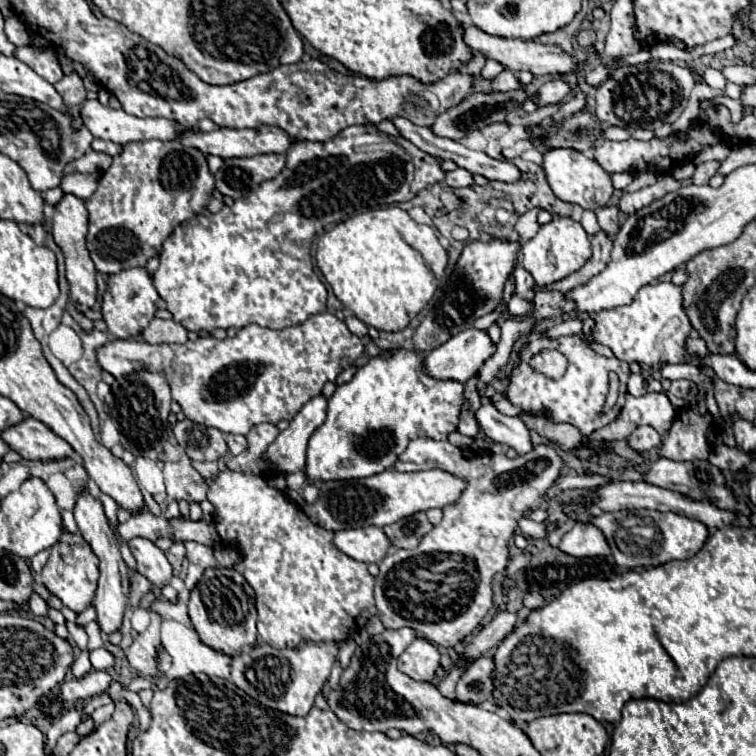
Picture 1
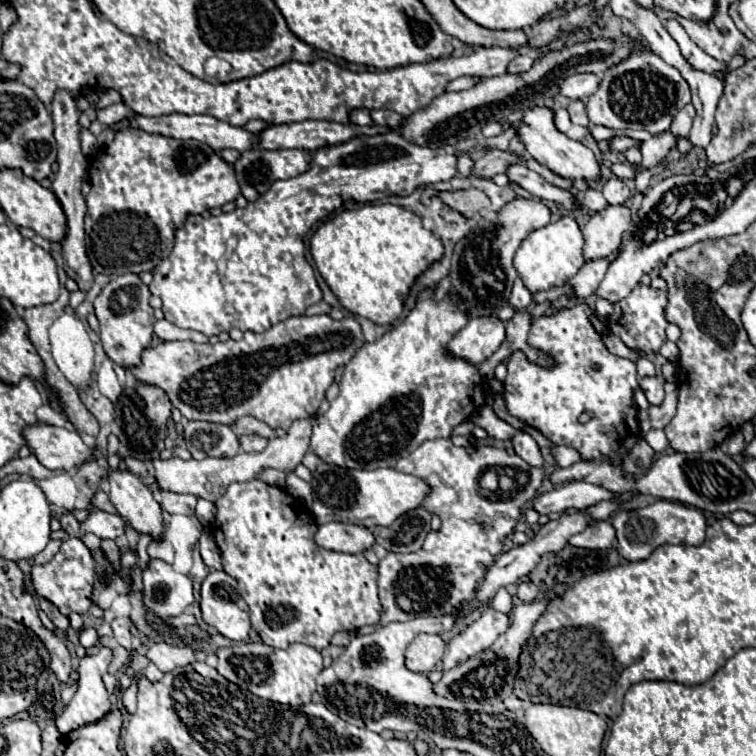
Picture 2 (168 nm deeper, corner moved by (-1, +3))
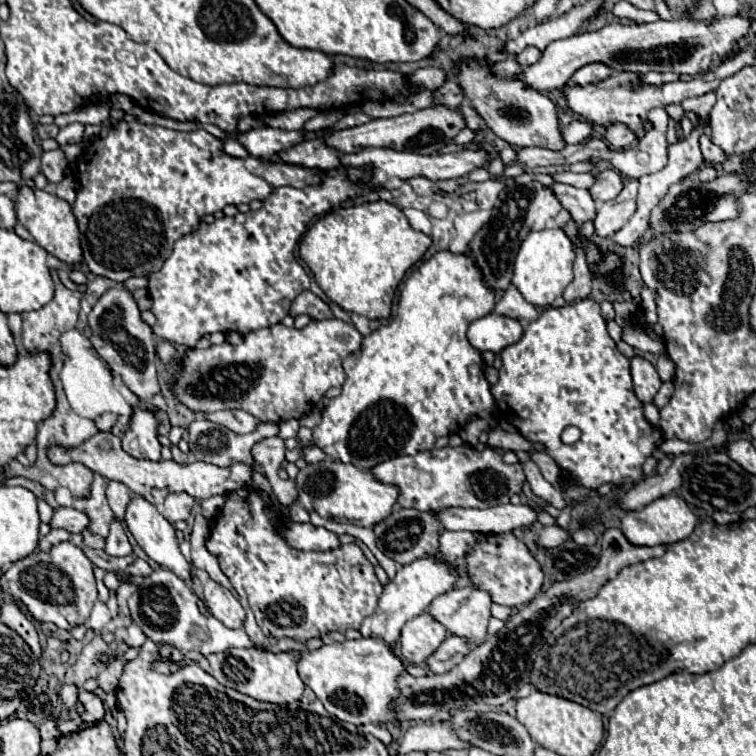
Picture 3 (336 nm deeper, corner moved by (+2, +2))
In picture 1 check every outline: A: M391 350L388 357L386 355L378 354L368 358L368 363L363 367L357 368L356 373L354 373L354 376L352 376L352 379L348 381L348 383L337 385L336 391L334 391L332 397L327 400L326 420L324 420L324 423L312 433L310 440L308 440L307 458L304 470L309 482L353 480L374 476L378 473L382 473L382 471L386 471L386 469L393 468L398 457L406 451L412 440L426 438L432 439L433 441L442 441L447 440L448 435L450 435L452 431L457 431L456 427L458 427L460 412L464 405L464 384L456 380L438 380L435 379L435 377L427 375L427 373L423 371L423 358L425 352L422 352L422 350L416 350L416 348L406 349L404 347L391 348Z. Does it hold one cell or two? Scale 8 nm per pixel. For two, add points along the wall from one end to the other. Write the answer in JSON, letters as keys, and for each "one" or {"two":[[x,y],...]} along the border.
{"A":"one"}

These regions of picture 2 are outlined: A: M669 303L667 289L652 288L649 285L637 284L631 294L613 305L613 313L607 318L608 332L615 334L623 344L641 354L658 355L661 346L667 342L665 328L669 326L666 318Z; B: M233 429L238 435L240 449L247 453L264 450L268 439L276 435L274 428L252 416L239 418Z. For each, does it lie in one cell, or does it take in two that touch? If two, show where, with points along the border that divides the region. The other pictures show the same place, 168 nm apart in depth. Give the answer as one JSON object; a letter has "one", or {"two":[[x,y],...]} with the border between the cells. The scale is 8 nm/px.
{"A":"one","B":{"two":[[238,435],[256,434],[267,439]]}}

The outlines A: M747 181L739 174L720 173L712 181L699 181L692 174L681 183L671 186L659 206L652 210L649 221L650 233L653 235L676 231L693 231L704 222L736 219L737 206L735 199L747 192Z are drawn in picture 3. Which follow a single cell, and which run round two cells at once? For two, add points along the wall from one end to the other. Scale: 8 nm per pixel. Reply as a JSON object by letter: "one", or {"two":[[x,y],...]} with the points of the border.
{"A":"one"}

